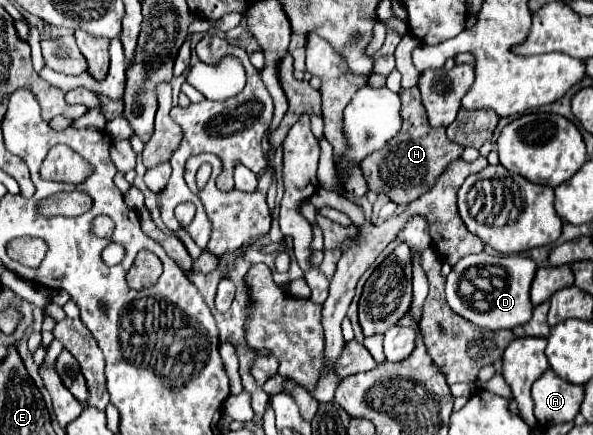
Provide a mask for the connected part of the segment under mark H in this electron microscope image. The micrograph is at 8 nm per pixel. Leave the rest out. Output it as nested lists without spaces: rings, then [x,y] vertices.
[[[419,88],[401,90],[401,118],[403,118],[403,124],[401,124],[399,134],[391,138],[381,150],[369,154],[361,162],[361,172],[369,184],[369,190],[377,194],[385,194],[391,198],[391,202],[405,206],[417,200],[427,190],[431,190],[441,170],[445,170],[449,162],[461,158],[463,146],[451,142],[443,128],[429,130],[429,122],[421,104]]]

